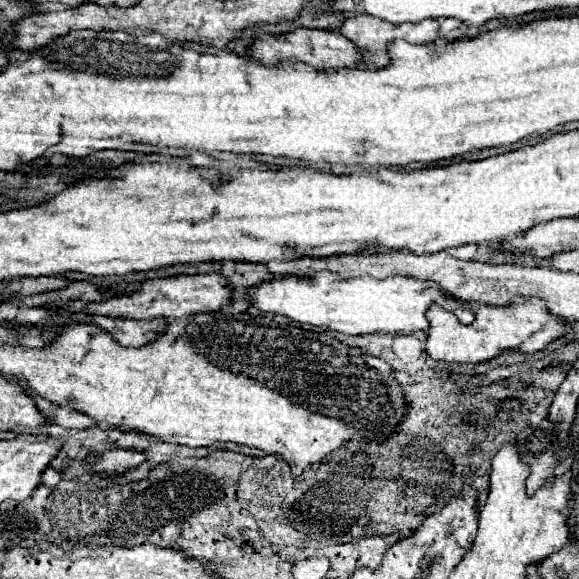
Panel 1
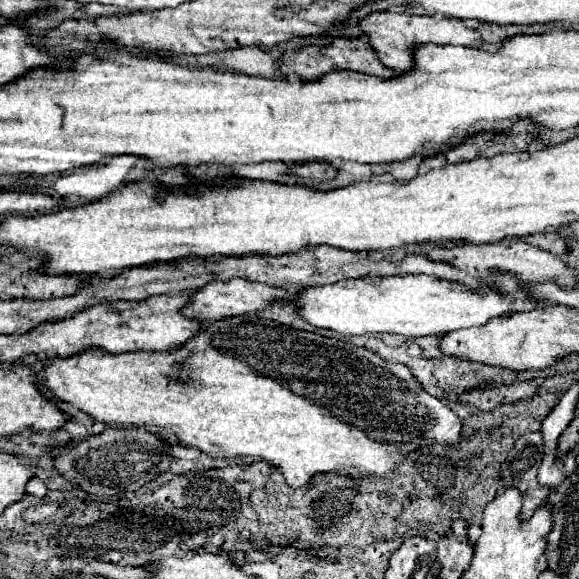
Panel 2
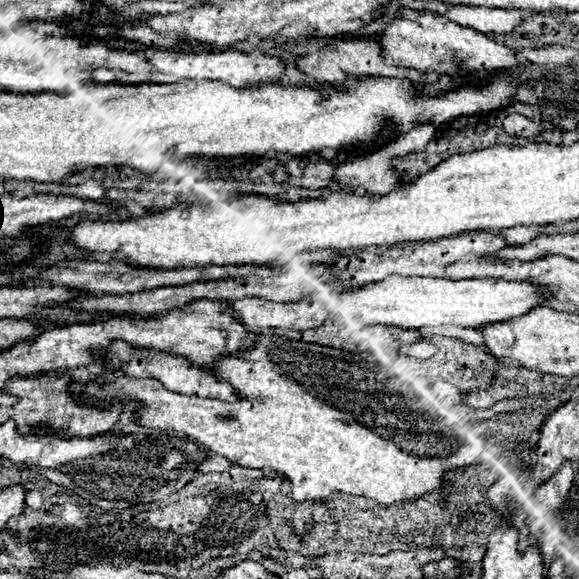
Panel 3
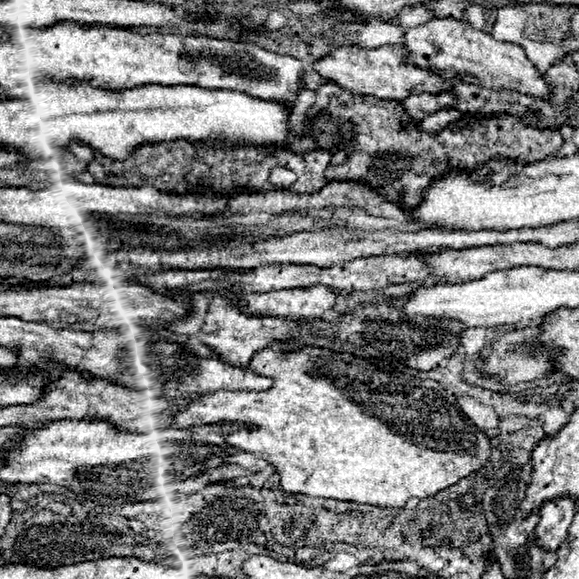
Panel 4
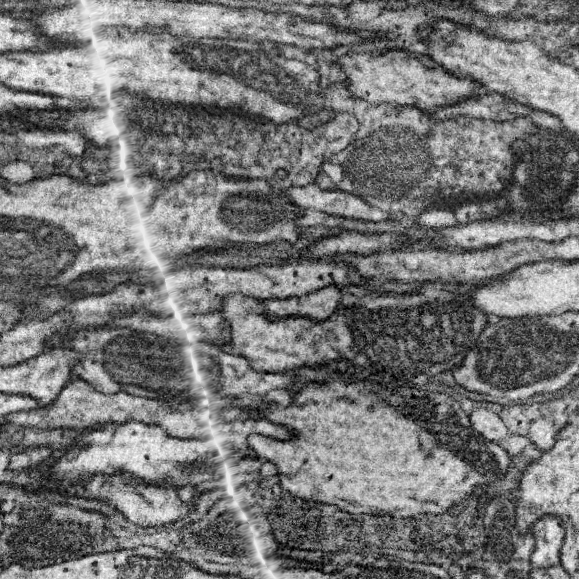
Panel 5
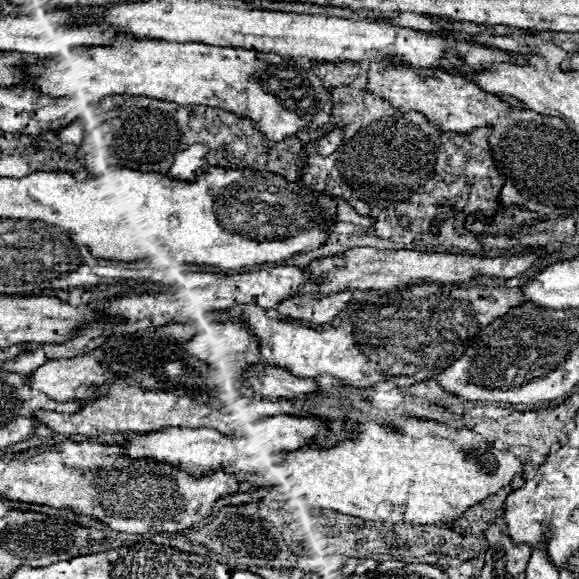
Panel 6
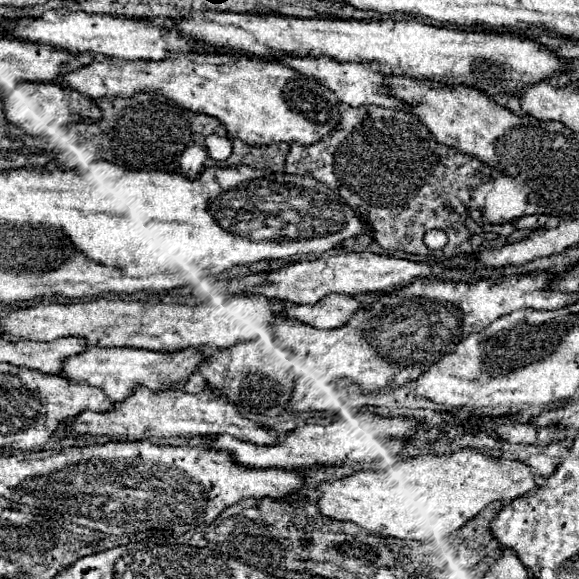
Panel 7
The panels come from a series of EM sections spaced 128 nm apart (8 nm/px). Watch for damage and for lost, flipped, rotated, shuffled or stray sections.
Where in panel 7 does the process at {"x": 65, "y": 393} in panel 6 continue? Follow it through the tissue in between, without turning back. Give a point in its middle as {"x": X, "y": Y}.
{"x": 118, "y": 372}

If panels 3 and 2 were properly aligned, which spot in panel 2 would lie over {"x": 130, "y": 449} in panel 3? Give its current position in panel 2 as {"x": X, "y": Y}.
{"x": 124, "y": 444}

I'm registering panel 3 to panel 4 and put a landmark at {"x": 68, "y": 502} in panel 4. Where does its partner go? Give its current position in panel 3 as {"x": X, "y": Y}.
{"x": 73, "y": 501}

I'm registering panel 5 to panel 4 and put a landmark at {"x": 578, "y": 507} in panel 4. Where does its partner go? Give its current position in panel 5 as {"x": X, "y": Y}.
{"x": 577, "y": 507}

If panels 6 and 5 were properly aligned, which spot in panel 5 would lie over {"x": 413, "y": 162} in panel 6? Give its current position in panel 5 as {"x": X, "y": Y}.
{"x": 414, "y": 162}

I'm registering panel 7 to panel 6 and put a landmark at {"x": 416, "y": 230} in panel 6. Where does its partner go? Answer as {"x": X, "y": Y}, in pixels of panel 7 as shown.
{"x": 415, "y": 231}

